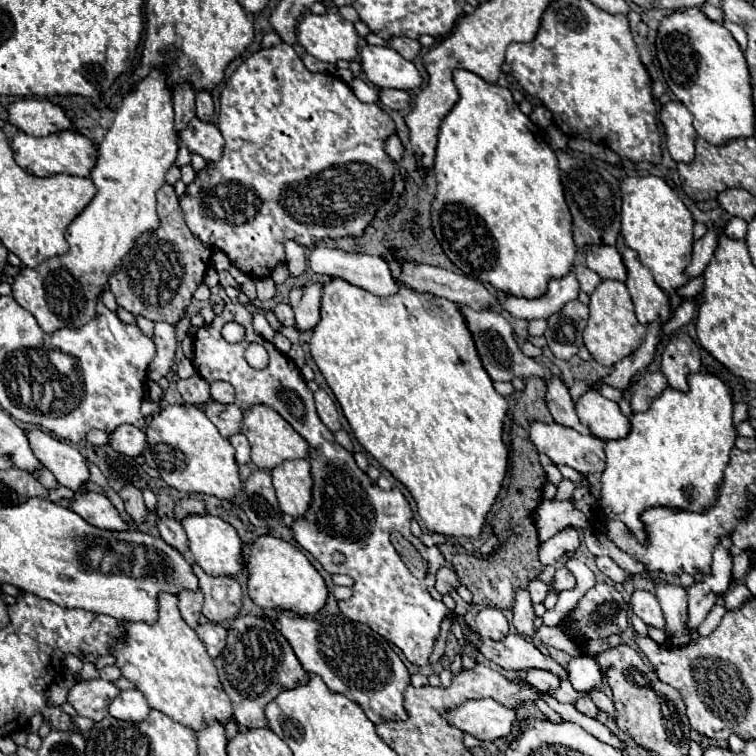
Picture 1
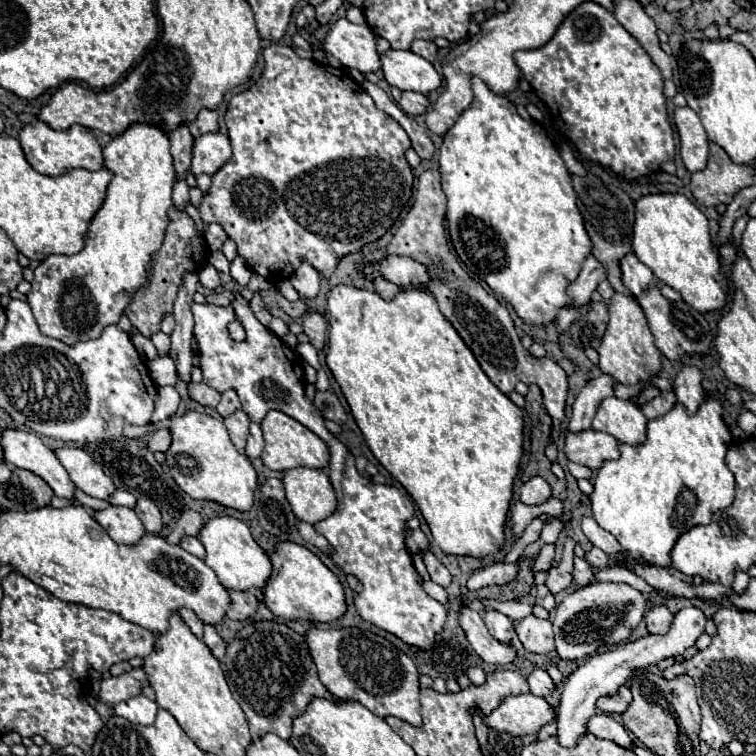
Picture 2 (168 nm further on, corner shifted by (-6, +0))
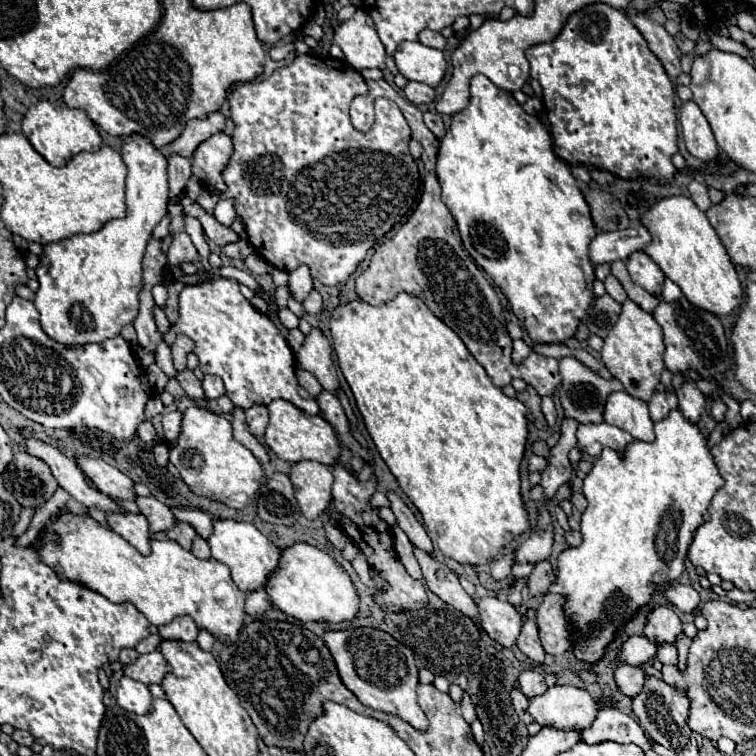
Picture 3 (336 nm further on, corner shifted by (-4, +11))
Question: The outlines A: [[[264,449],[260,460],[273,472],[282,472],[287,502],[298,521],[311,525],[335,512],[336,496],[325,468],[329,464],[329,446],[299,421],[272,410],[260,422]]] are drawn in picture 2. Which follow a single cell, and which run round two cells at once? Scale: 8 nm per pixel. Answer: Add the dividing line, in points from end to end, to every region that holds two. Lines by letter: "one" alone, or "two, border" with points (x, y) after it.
A: two, border (324, 469), (294, 466), (282, 472)

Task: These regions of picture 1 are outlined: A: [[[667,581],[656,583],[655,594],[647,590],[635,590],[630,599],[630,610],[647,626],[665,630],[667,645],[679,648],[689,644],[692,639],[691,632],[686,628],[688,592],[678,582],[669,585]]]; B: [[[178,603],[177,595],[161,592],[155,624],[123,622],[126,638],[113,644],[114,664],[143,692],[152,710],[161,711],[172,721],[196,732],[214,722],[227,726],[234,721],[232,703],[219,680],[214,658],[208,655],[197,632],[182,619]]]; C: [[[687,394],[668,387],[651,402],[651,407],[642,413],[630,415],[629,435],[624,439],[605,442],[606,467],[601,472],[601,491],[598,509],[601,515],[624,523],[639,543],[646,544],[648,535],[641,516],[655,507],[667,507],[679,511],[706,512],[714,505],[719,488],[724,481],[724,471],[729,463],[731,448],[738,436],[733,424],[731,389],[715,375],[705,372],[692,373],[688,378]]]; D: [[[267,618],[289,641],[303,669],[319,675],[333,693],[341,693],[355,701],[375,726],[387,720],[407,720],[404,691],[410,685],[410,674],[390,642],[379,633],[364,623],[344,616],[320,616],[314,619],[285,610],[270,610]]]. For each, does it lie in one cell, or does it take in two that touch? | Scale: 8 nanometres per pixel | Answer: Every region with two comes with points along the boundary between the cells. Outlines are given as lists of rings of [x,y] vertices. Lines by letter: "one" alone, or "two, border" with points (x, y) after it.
A: two, border (655, 594), (663, 615), (665, 629)
B: one
C: one
D: one

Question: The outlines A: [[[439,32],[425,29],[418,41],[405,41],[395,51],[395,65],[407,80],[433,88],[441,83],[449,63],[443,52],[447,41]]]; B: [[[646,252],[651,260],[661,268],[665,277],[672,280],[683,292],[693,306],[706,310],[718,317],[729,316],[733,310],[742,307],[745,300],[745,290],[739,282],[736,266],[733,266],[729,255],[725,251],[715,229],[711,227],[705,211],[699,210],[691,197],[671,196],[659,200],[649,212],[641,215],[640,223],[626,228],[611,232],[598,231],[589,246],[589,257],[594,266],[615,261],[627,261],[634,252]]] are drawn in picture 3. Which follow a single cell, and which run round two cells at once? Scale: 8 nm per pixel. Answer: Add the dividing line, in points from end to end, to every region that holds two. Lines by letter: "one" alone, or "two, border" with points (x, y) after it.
A: two, border (417, 41), (430, 47), (442, 51)
B: two, border (640, 223), (648, 230), (651, 236), (650, 241), (644, 247), (645, 250)

